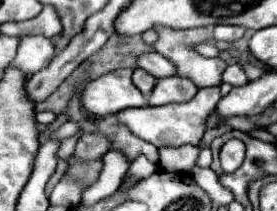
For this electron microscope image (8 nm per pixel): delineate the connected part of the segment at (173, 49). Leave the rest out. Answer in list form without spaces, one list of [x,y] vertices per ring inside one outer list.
[[[157,26],[155,32],[159,34],[159,40],[153,44],[153,48],[175,64],[179,76],[193,80],[197,88],[221,84],[221,74],[227,68],[225,60],[205,58],[195,50],[195,46],[209,40],[207,28],[171,30]]]

